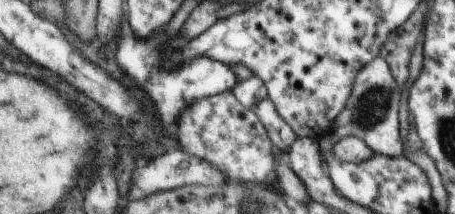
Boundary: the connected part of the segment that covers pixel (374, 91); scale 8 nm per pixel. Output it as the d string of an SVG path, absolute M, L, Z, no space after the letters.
M374 57L367 62L358 73L355 74L352 93L346 108L338 114L334 120L335 132L326 137L332 144L344 137L360 139L374 154L397 157L403 154L403 141L398 127L398 99L400 92L392 78L386 61L380 57Z

